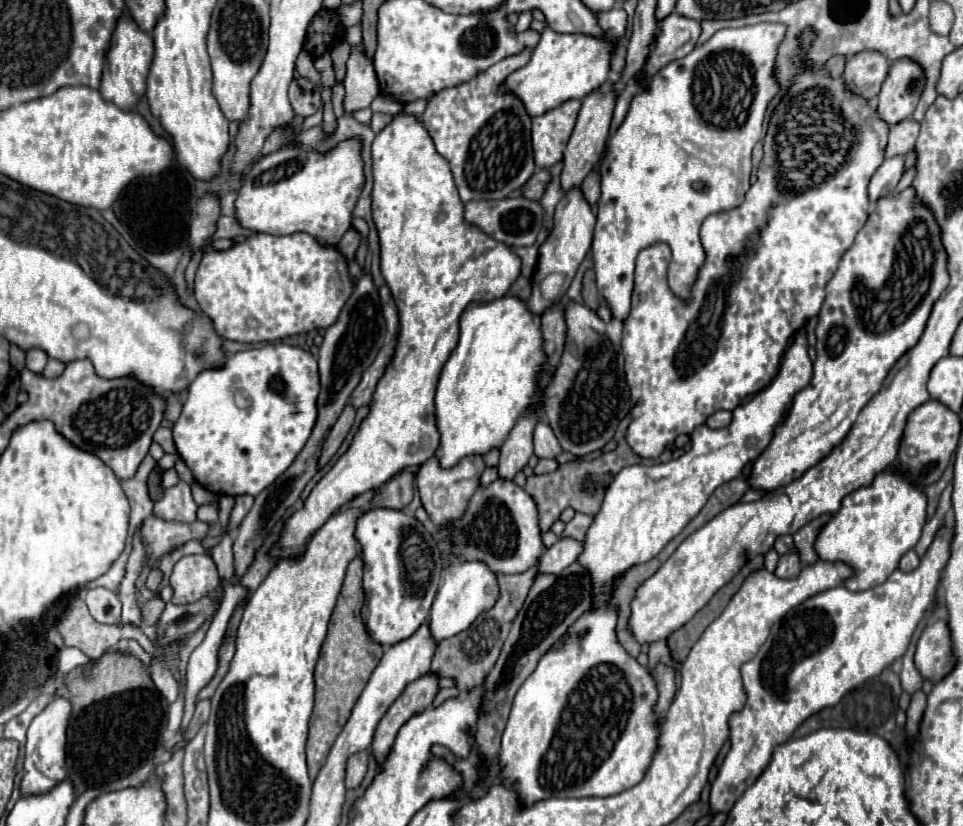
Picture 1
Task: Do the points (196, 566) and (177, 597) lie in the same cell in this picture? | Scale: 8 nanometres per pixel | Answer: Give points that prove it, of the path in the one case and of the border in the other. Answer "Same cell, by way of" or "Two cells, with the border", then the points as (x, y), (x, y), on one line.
Same cell, by way of (191, 582)

